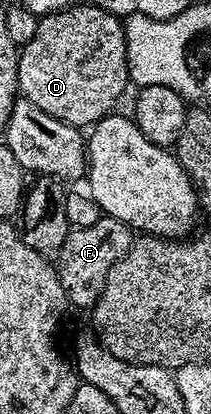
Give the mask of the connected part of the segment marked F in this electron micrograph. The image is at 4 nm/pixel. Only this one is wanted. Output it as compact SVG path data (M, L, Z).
M102 215L99 223L91 223L91 227L82 229L70 228L61 252L55 258L57 277L65 292L70 306L88 310L96 305L103 287L107 283L107 275L123 255L131 248L135 240L134 230L124 225L119 219Z

